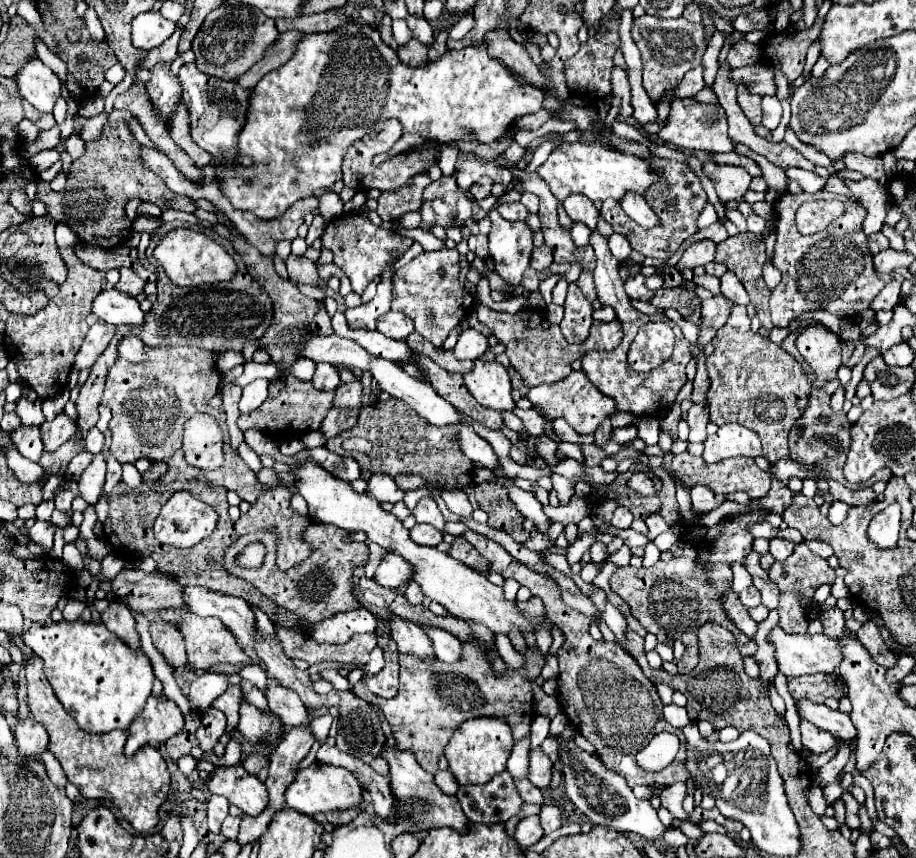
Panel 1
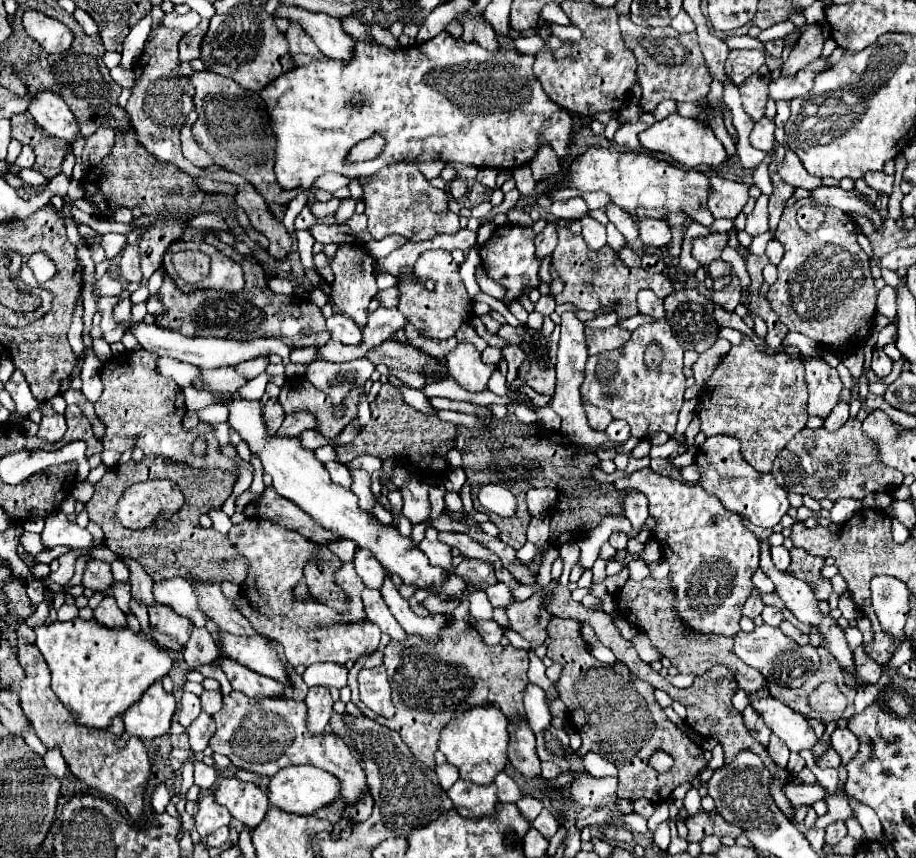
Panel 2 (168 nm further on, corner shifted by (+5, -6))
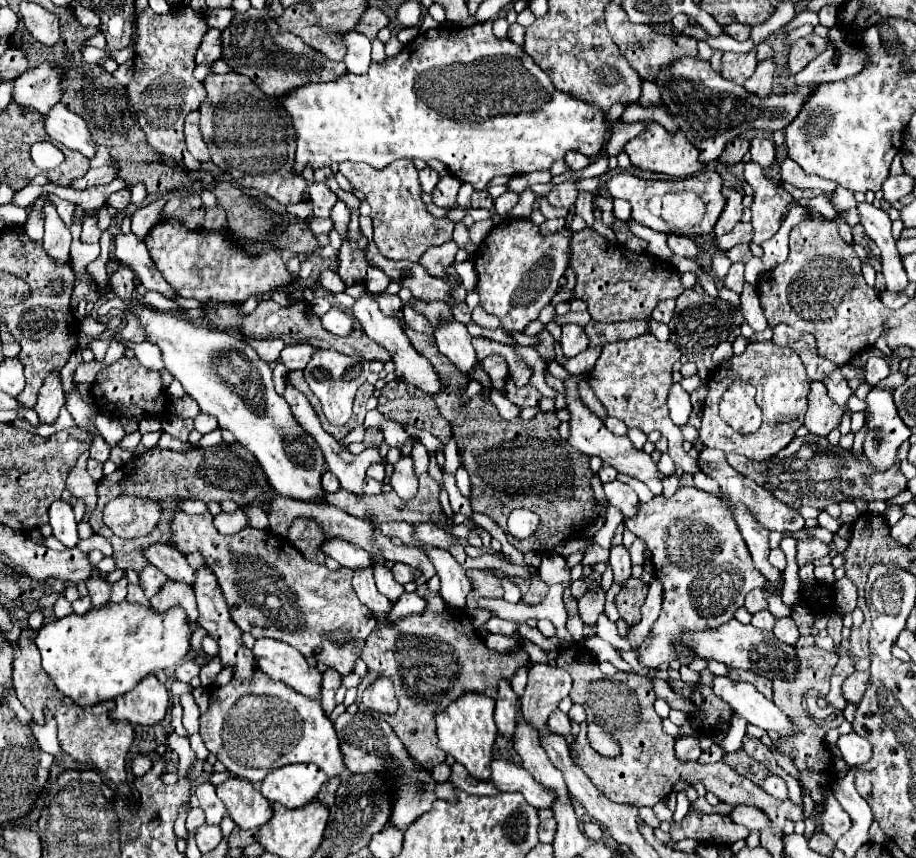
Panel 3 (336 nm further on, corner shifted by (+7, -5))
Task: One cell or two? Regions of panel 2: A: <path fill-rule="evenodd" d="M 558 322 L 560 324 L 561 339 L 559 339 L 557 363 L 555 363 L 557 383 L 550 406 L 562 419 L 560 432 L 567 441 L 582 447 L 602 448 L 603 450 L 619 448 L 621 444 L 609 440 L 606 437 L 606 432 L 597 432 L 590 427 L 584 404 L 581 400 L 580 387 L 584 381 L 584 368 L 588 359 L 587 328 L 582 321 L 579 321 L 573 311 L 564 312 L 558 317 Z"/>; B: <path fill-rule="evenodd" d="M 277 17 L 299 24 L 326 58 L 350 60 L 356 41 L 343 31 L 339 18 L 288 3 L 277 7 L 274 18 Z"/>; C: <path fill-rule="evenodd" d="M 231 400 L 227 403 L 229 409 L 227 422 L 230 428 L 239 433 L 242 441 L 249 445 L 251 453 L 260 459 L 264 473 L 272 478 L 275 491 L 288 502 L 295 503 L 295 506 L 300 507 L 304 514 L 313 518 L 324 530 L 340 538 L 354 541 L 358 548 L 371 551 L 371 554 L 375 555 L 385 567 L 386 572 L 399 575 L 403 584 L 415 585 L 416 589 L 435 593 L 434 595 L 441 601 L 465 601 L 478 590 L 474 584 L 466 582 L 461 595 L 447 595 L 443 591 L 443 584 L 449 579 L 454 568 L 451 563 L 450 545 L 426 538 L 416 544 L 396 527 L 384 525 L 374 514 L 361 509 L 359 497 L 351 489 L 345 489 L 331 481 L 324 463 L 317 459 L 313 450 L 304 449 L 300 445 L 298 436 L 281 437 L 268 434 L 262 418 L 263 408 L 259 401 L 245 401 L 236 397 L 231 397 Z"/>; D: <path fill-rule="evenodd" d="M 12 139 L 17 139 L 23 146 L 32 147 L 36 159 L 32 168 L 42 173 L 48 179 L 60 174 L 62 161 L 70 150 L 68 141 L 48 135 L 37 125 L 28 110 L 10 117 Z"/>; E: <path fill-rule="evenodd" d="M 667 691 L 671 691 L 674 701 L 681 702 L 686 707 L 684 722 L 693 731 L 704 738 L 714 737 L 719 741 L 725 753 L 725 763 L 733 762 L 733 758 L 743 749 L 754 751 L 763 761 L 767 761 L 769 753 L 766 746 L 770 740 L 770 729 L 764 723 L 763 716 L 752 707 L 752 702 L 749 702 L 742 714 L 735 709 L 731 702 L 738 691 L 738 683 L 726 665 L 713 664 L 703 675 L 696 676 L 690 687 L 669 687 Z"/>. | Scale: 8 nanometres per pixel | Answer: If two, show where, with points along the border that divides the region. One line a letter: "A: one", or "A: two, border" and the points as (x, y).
A: one
B: one
C: two, border (418, 544), (418, 548), (432, 563), (450, 572)
D: one
E: two, border (742, 713), (745, 727), (765, 746)

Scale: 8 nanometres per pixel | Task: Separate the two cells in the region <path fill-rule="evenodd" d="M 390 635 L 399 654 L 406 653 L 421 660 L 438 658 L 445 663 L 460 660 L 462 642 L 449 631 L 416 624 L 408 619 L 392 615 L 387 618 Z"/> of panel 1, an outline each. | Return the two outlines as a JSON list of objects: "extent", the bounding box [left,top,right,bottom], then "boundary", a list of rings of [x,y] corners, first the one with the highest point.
[{"extent":[387,615,435,660],"boundary":[[[398,615],[387,618],[387,622],[391,631],[389,637],[395,641],[399,654],[406,653],[421,660],[435,658],[431,638],[421,625]]]},{"extent":[421,624,462,663],"boundary":[[[421,624],[421,627],[427,632],[428,638],[431,638],[435,658],[445,661],[445,663],[460,660],[462,642],[457,637],[440,628],[433,628],[425,624]]]}]

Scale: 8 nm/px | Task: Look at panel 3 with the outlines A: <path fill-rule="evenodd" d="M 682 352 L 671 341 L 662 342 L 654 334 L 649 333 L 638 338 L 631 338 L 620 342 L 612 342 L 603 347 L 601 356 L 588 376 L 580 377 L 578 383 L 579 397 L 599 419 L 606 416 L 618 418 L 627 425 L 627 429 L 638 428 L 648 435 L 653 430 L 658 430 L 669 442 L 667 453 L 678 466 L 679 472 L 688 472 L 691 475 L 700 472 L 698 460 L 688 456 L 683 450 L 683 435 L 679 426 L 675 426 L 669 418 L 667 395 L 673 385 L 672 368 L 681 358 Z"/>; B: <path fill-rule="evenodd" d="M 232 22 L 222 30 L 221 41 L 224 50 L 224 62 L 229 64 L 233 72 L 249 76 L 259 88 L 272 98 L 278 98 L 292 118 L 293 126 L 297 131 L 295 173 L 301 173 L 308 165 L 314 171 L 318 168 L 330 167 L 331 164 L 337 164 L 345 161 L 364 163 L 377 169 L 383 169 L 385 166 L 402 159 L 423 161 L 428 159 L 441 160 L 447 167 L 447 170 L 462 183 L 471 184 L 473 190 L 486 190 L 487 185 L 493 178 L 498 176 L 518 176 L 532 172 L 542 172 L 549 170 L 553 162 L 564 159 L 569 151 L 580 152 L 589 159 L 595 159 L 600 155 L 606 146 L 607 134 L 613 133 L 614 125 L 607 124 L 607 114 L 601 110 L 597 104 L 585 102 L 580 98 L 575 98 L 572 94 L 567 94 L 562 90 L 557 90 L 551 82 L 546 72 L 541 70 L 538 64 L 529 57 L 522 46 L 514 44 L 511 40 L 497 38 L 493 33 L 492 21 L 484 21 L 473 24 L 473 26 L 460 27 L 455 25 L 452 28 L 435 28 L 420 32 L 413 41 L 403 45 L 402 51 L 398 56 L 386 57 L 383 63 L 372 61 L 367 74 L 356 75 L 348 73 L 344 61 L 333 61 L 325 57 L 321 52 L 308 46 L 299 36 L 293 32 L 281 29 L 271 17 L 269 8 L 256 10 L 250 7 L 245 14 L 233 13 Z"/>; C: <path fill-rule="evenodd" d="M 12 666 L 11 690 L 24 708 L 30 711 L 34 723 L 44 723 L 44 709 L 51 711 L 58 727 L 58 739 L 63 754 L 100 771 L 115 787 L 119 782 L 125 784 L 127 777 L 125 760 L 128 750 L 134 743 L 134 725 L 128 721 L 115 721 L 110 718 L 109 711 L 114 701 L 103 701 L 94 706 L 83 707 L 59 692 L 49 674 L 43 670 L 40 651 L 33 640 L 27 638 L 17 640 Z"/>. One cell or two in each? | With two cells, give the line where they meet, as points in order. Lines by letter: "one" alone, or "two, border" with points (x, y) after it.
A: two, border (586, 376), (586, 381), (594, 396), (604, 407), (607, 415)
B: two, border (348, 73), (341, 74), (333, 81), (309, 82), (301, 85), (292, 89), (280, 99)
C: one

